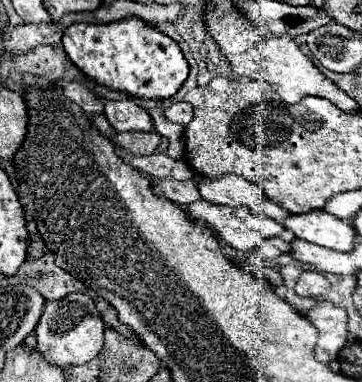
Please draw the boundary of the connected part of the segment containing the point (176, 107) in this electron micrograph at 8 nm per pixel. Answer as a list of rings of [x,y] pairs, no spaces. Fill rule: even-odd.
[[[176,102],[164,110],[164,118],[180,126],[186,126],[194,118],[194,112],[192,112],[192,106],[188,106],[186,102]]]

